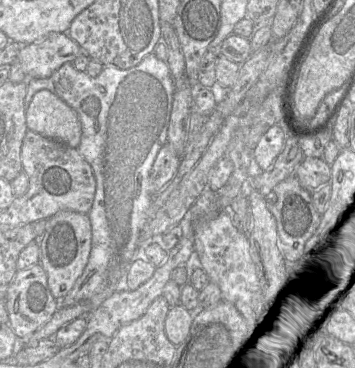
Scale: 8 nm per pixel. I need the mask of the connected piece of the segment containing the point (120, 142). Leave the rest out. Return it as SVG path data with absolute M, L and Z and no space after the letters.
M151 53L144 57L138 65L130 69L121 70L115 66L104 66L103 70L97 77L90 77L86 72L80 72L76 70L71 62L67 62L63 64L57 71L55 71L48 78L27 79L27 93L24 99L25 108L27 108L30 105L33 96L40 90L49 90L50 92L57 95L64 102L66 102L71 108L73 108L77 112L82 127L81 141L77 149L79 150L83 158L91 165L96 179L96 191L94 201L88 213L92 228L92 245L89 259L84 268L83 273L77 279L71 291L66 295L66 297L63 300L60 301L60 306L73 306L75 304L90 300L95 295L101 292L109 292L109 295L112 295L116 291L128 291L129 289L127 286L127 273L131 263L134 260L136 260L135 252L139 247L139 238L141 235L141 230L145 223L147 211L154 199L154 195L152 195L152 184L150 174L157 154L159 153L161 148L168 142L168 129L170 124L170 116L172 113L173 106L173 96L175 91L175 82L170 74L169 66L167 62L159 60L154 53Z

